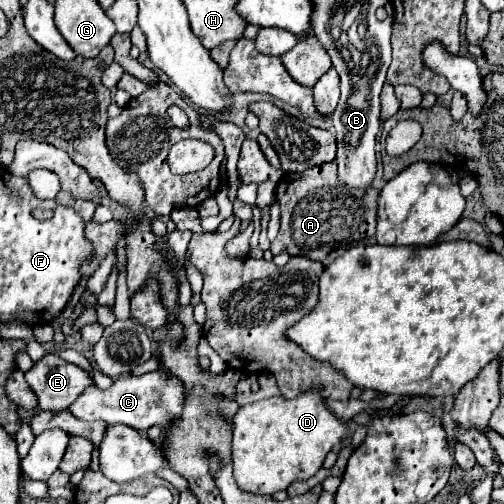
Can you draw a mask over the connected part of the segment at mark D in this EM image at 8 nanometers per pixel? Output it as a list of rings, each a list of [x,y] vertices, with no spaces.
[[[312,392],[296,400],[276,396],[246,404],[236,412],[232,422],[232,466],[236,484],[240,490],[258,496],[272,496],[296,480],[314,476],[322,468],[326,454],[342,444],[348,434],[348,426],[322,404],[320,396],[312,396]]]

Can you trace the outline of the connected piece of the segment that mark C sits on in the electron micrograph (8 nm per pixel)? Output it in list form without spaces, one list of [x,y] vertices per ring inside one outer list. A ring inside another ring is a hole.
[[[162,370],[142,374],[142,376],[122,376],[108,390],[98,388],[96,384],[88,386],[74,404],[68,408],[80,420],[104,420],[106,424],[128,424],[140,432],[146,432],[150,426],[166,426],[172,420],[180,418],[184,408],[184,386],[174,376],[168,376]]]

